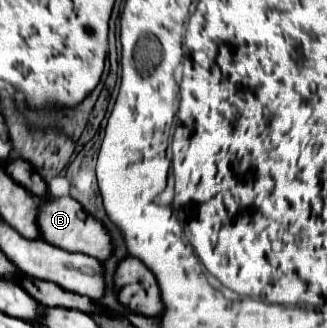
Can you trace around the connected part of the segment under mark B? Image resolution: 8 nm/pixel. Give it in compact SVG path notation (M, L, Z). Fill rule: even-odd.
M48 198L48 202L38 206L38 226L46 242L60 246L68 252L88 254L100 262L112 256L112 240L108 228L98 218L88 214L74 198Z

